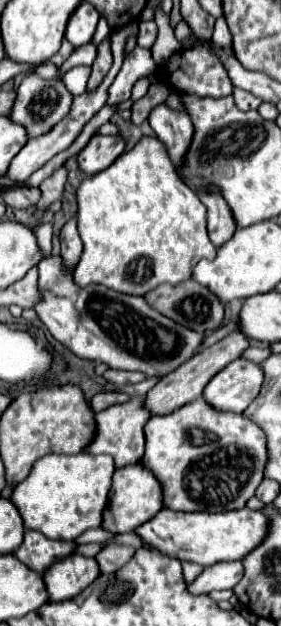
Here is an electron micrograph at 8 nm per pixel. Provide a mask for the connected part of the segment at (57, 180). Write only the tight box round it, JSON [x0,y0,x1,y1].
[35,168,67,218]

